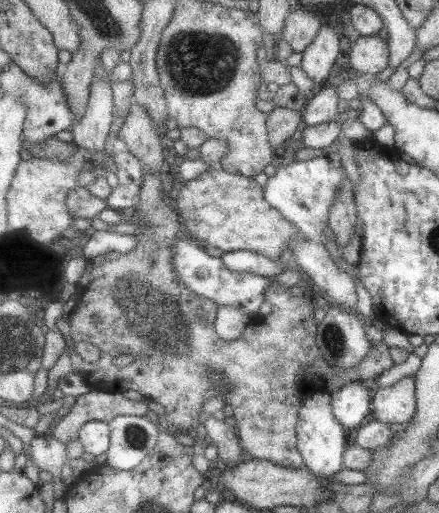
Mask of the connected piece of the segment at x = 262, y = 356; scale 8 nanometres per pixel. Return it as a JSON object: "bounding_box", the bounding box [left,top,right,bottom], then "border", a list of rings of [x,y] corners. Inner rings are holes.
{"bounding_box":[66,171,393,468],"border":[[[144,171],[143,181],[141,183],[141,189],[139,191],[138,205],[134,209],[135,210],[135,215],[137,215],[137,217],[139,217],[139,219],[141,219],[141,221],[144,221],[144,225],[145,225],[144,228],[142,229],[142,232],[136,234],[137,245],[135,245],[135,247],[133,247],[133,249],[131,249],[131,251],[127,251],[127,253],[119,253],[119,251],[109,251],[109,253],[105,253],[105,255],[99,255],[98,257],[89,258],[89,259],[86,260],[87,263],[84,267],[83,273],[77,279],[77,281],[74,283],[75,286],[76,286],[75,289],[79,289],[79,291],[81,291],[81,295],[83,295],[83,293],[85,293],[85,299],[87,299],[87,303],[89,303],[89,301],[91,301],[91,299],[89,299],[89,297],[95,297],[95,293],[97,293],[97,295],[109,296],[111,299],[114,297],[115,303],[117,305],[120,305],[118,307],[119,309],[129,309],[129,311],[103,311],[103,315],[101,315],[101,311],[83,311],[83,309],[81,309],[81,307],[87,307],[87,305],[85,305],[85,299],[75,299],[74,308],[69,312],[68,318],[66,319],[67,325],[69,326],[70,339],[73,342],[86,341],[86,342],[92,343],[93,345],[96,345],[100,350],[100,356],[99,356],[99,359],[96,362],[87,363],[87,362],[84,362],[76,353],[72,352],[68,355],[68,370],[73,371],[76,374],[82,375],[86,379],[86,382],[92,387],[92,390],[103,391],[104,393],[117,393],[117,394],[121,394],[122,392],[129,391],[129,390],[136,391],[137,393],[141,394],[141,396],[145,400],[147,400],[150,404],[152,404],[152,406],[158,411],[158,413],[160,415],[160,418],[165,425],[167,423],[175,424],[176,426],[183,427],[183,429],[185,431],[187,431],[189,433],[192,433],[192,434],[193,434],[193,428],[196,425],[198,425],[199,423],[202,423],[203,415],[202,415],[201,411],[203,410],[203,404],[205,404],[207,402],[207,400],[209,400],[209,398],[218,396],[219,398],[221,398],[221,400],[223,400],[223,402],[225,402],[225,404],[230,404],[231,407],[233,408],[234,419],[237,422],[237,426],[238,426],[238,429],[239,429],[238,440],[239,440],[239,443],[240,443],[240,446],[242,447],[242,449],[244,449],[247,453],[246,457],[255,458],[255,459],[258,459],[258,460],[267,460],[267,461],[270,461],[271,463],[274,463],[274,464],[277,464],[277,465],[280,465],[280,466],[283,466],[283,467],[292,467],[292,468],[303,467],[304,463],[303,463],[302,457],[300,456],[299,450],[297,449],[297,446],[296,446],[296,433],[295,433],[295,428],[294,428],[294,425],[296,424],[297,408],[300,406],[301,403],[303,403],[303,399],[305,399],[305,397],[309,397],[309,395],[311,395],[311,393],[322,393],[322,392],[324,392],[324,390],[329,390],[330,392],[338,391],[339,389],[341,389],[340,387],[343,387],[343,385],[345,385],[347,382],[350,382],[350,381],[356,381],[356,380],[362,380],[362,379],[369,379],[369,378],[372,378],[372,377],[378,377],[380,375],[381,371],[383,371],[383,369],[387,369],[387,368],[391,367],[391,365],[393,364],[393,362],[391,361],[391,358],[389,357],[388,351],[387,351],[388,347],[380,340],[373,340],[373,341],[370,342],[368,350],[366,351],[366,354],[356,364],[353,364],[350,368],[345,368],[344,370],[336,370],[335,368],[332,368],[329,365],[329,362],[325,361],[323,359],[323,356],[321,355],[321,352],[319,351],[319,348],[317,347],[317,344],[315,343],[315,340],[314,340],[318,323],[315,322],[315,319],[313,318],[312,308],[315,305],[316,296],[312,295],[312,294],[309,294],[309,293],[305,293],[305,292],[303,292],[301,290],[298,290],[298,289],[295,289],[295,288],[287,287],[286,285],[282,286],[277,282],[270,282],[270,284],[265,288],[265,291],[264,291],[264,299],[270,303],[271,312],[267,315],[264,315],[264,316],[258,315],[253,320],[251,320],[249,322],[249,324],[247,325],[246,333],[243,333],[236,340],[225,341],[224,339],[221,339],[215,333],[215,330],[214,330],[214,319],[215,319],[215,316],[216,316],[216,306],[217,306],[217,304],[214,301],[211,301],[210,299],[207,299],[207,298],[201,297],[200,295],[197,295],[195,292],[192,292],[190,289],[187,289],[187,287],[185,287],[185,284],[178,280],[178,277],[176,276],[176,271],[174,270],[173,265],[171,265],[171,250],[173,250],[173,248],[175,248],[175,241],[177,241],[178,238],[181,236],[180,232],[179,232],[180,219],[178,218],[178,215],[176,214],[175,210],[173,210],[173,207],[170,206],[169,204],[167,204],[168,199],[166,197],[166,192],[167,192],[167,186],[161,183],[161,179],[159,179],[158,173],[149,173],[149,171]],[[196,311],[202,311],[202,318],[200,320],[194,320],[193,315],[196,315]],[[122,353],[129,354],[129,357],[133,357],[133,360],[129,361],[129,364],[127,364],[123,368],[114,367],[114,365],[111,364],[111,359],[121,355]]]}

